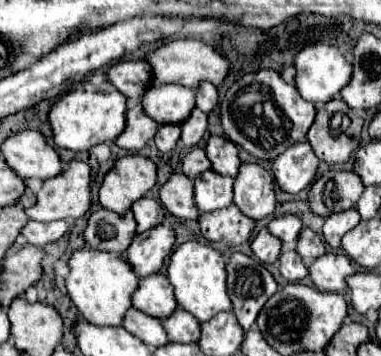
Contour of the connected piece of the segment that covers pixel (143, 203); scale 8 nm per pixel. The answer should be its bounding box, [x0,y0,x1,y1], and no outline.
[132,197,164,233]

